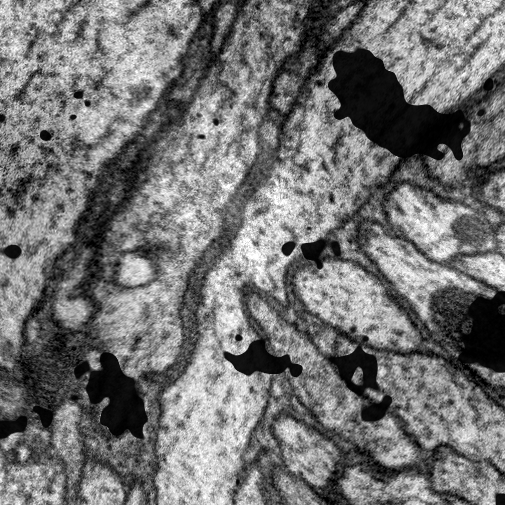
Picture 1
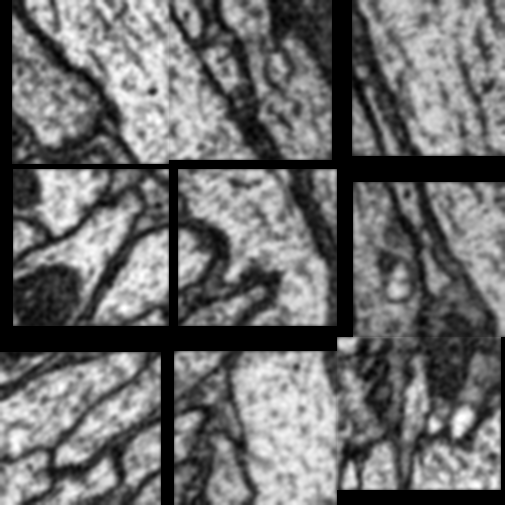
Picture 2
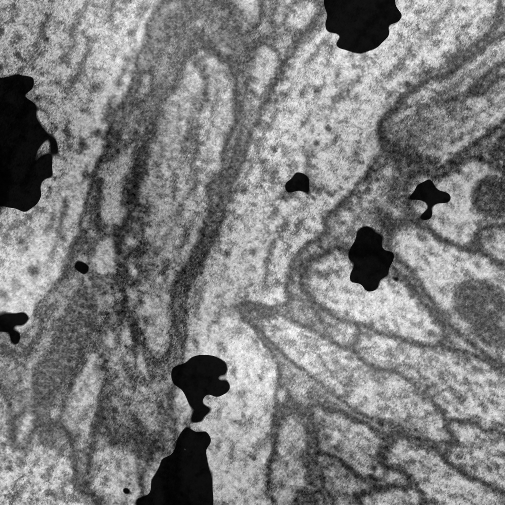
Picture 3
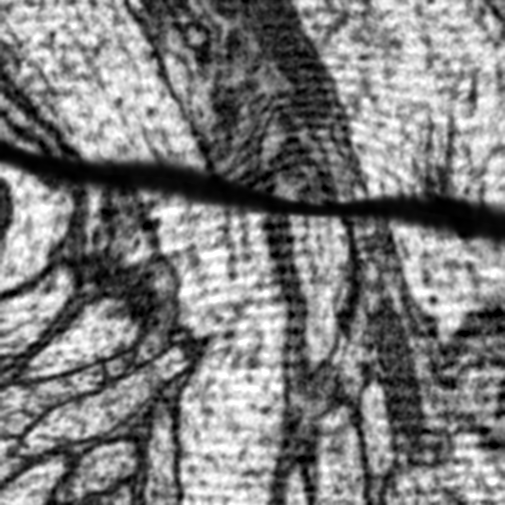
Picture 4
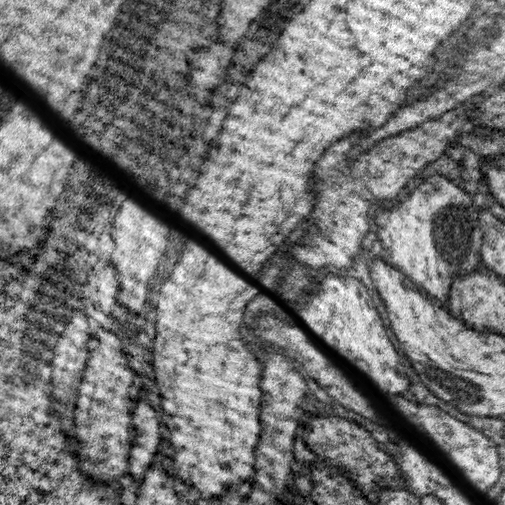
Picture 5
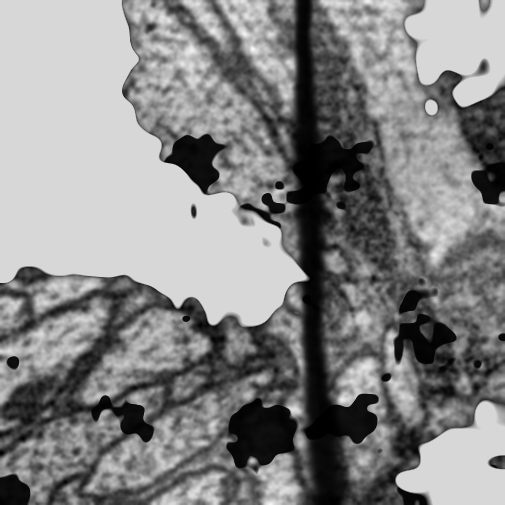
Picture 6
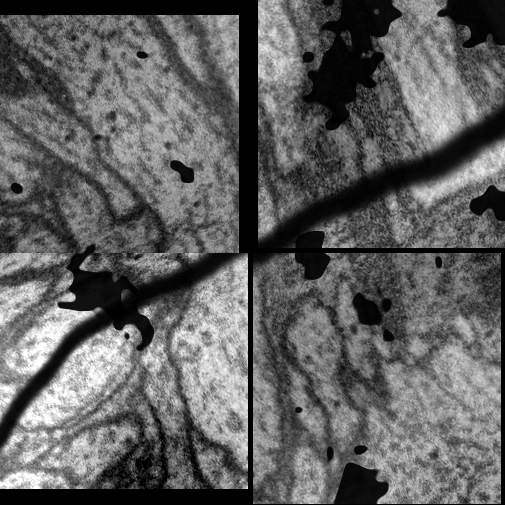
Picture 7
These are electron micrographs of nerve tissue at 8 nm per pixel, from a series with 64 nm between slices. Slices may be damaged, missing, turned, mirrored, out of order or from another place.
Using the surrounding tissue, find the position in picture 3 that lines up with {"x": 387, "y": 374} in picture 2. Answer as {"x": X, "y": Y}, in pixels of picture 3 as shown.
{"x": 112, "y": 393}

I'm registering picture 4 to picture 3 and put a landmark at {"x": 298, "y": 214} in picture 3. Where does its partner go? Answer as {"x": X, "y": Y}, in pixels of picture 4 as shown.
{"x": 189, "y": 225}

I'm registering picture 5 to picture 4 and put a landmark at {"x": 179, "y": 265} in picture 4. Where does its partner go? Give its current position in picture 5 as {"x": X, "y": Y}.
{"x": 255, "y": 260}

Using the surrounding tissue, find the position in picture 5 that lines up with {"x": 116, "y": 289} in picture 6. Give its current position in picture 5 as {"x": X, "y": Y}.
{"x": 382, "y": 265}

